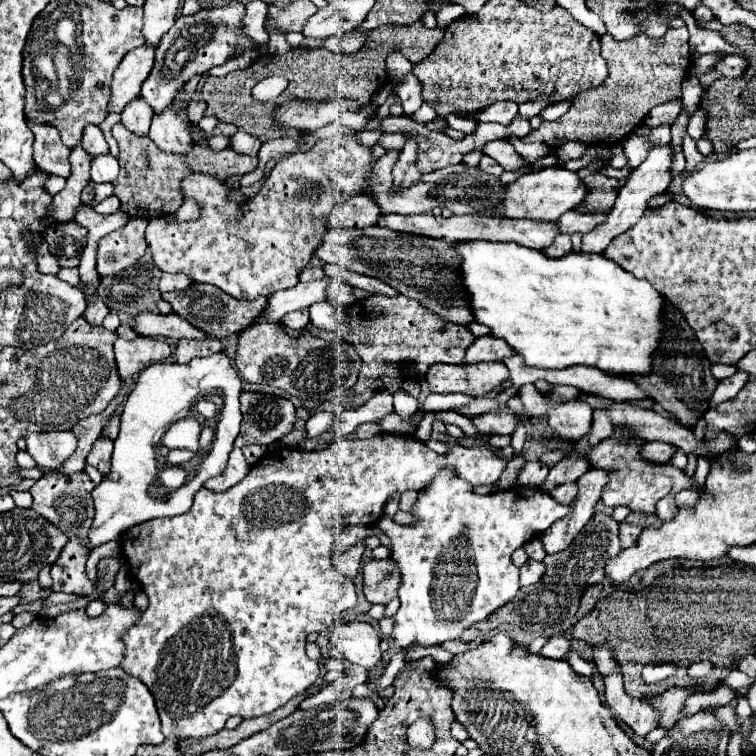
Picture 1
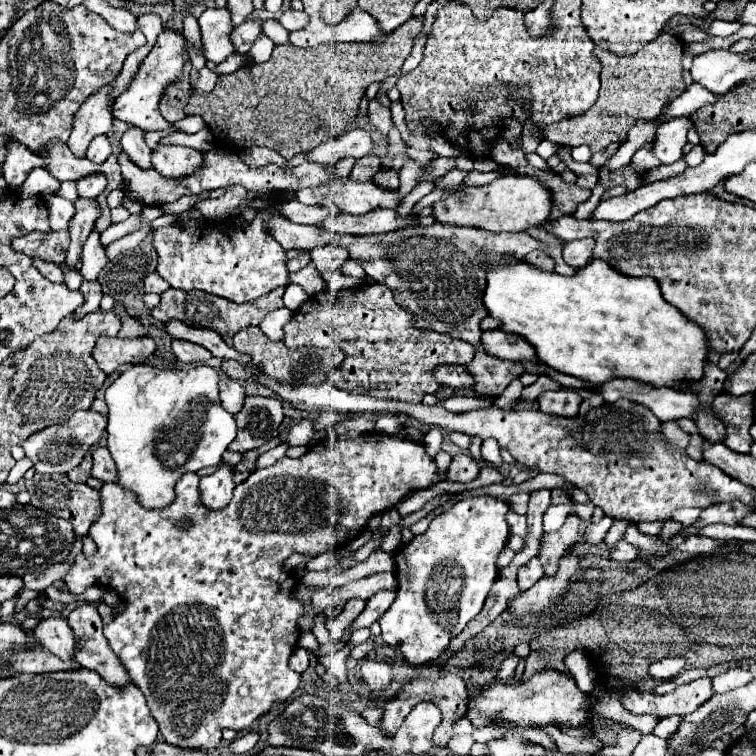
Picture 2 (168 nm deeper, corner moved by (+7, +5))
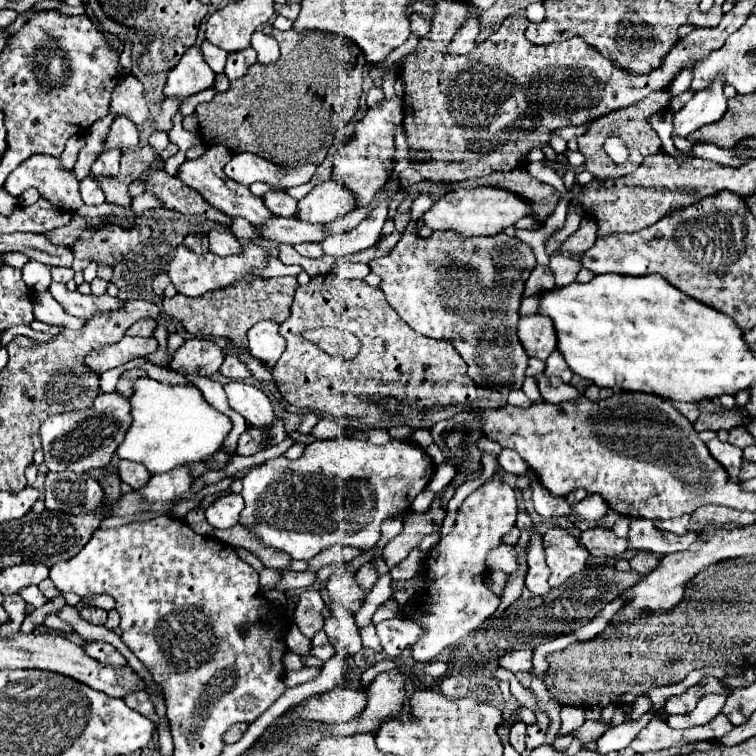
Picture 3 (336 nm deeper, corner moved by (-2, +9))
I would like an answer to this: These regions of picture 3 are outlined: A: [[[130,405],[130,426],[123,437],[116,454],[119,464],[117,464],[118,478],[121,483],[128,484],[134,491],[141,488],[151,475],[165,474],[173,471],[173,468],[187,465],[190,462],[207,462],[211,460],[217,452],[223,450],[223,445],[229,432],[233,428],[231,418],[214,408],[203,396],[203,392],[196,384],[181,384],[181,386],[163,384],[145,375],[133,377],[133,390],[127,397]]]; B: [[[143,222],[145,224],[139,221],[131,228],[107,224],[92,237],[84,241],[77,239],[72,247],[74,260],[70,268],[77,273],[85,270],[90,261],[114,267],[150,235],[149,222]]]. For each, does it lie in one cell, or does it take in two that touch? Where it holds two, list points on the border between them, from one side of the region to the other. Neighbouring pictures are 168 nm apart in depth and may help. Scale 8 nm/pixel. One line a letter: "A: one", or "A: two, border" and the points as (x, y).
A: two, border (120, 459), (123, 458), (140, 463), (152, 474)
B: one

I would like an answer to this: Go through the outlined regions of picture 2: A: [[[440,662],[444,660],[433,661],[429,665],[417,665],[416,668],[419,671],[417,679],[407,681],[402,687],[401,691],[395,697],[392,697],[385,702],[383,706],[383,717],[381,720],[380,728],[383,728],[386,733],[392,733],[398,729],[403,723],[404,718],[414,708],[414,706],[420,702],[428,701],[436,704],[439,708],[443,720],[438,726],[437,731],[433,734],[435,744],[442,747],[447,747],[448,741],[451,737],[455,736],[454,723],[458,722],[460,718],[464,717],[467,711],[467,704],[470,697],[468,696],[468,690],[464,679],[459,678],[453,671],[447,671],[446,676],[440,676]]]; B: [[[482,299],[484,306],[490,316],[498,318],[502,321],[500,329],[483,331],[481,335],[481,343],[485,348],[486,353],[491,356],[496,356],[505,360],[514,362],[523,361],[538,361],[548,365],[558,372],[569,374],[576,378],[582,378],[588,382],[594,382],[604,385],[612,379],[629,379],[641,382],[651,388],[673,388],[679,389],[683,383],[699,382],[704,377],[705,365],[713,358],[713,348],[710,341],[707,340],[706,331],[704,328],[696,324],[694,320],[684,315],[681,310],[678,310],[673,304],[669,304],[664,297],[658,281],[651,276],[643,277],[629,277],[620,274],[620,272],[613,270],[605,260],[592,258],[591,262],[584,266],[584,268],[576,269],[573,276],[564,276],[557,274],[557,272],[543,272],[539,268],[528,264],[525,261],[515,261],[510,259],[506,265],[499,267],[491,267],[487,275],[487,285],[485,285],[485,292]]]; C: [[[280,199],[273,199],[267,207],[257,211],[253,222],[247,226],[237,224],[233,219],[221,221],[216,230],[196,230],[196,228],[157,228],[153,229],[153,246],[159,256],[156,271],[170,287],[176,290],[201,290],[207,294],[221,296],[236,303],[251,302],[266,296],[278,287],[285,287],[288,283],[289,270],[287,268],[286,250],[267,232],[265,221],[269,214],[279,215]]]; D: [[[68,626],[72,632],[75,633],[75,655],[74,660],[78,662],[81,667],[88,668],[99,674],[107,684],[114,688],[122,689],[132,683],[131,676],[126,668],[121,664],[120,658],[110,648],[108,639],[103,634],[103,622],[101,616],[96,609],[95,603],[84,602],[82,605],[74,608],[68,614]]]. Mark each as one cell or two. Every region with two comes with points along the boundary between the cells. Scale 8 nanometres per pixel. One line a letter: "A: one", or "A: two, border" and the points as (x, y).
A: one
B: two, border (498, 329), (509, 334), (520, 335), (524, 338), (535, 351), (537, 360)
C: one
D: one

